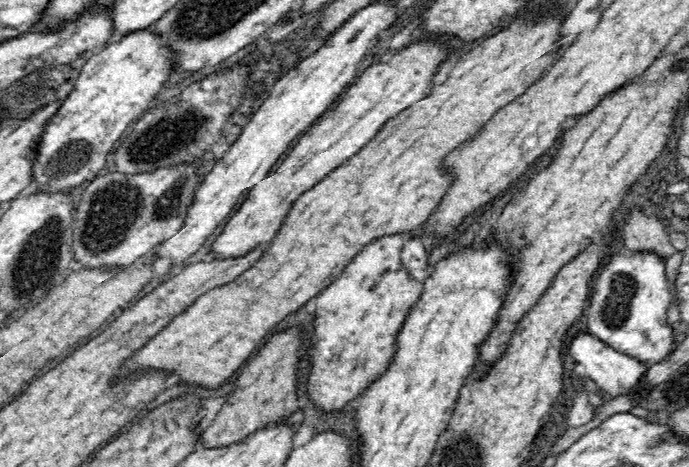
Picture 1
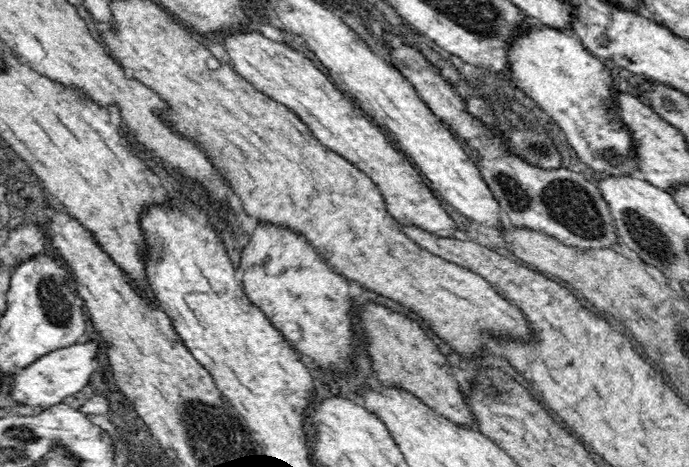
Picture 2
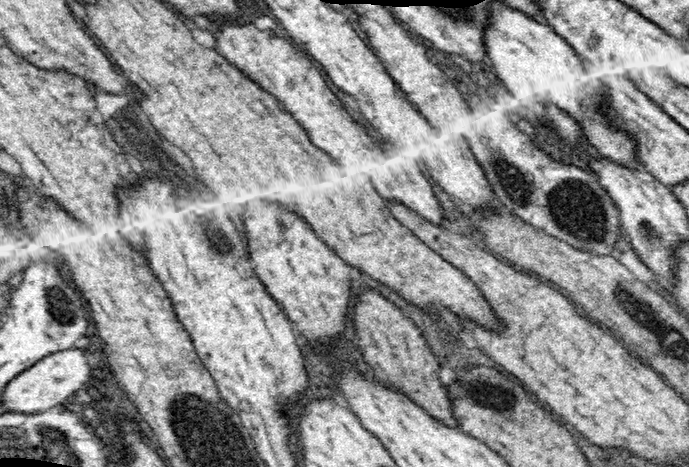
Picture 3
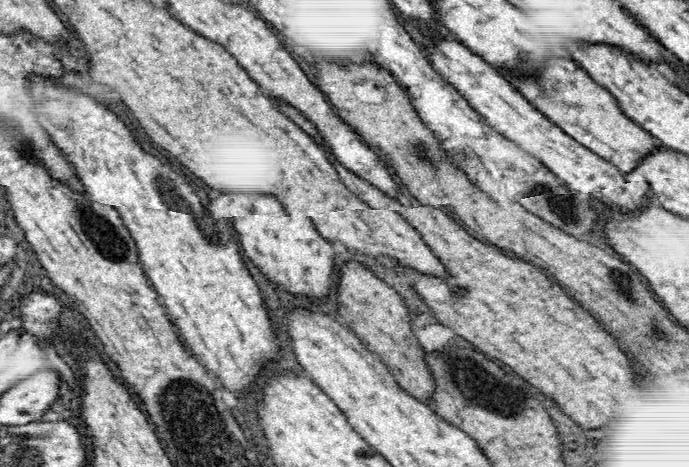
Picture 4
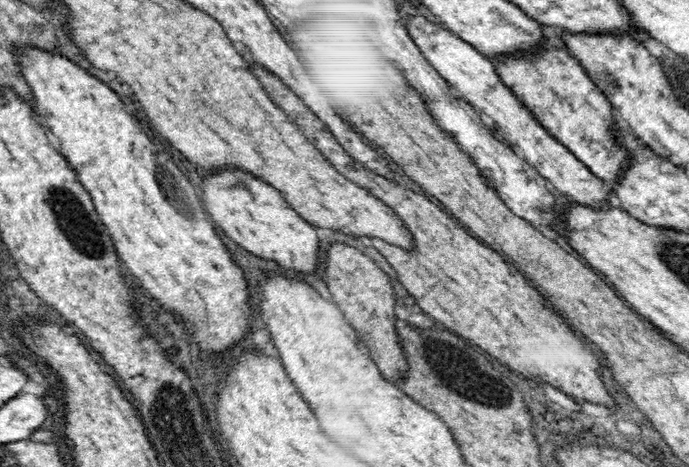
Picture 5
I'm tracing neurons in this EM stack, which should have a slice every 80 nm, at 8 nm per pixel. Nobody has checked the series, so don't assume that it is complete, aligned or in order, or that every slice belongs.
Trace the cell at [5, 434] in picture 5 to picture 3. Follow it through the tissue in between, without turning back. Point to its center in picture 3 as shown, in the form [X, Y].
[45, 386]

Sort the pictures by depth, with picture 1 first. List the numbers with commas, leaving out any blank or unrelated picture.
1, 2, 3, 4, 5

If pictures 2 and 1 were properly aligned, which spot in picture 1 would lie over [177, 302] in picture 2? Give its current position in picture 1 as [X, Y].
[494, 299]

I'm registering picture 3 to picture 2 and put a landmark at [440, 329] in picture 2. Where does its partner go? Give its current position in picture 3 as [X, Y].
[440, 338]

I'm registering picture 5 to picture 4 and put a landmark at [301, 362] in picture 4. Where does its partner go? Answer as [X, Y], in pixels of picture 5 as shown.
[289, 359]

